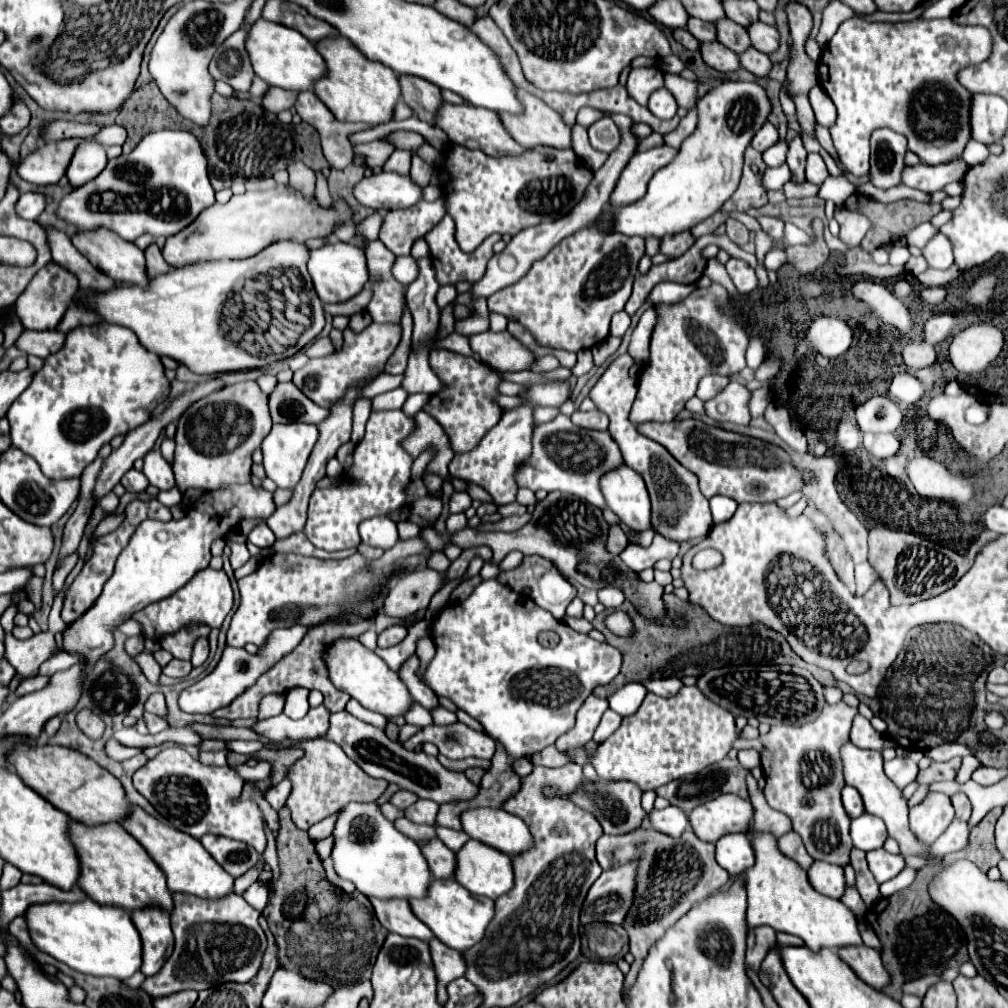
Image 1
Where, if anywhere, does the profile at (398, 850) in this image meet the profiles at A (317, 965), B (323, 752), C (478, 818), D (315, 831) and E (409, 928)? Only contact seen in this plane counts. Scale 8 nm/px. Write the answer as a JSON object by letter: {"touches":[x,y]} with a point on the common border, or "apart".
{"A":{"touches":[362,893]},"B":{"touches":[358,801]},"C":"apart","D":{"touches":[335,822]},"E":{"touches":[389,899]}}

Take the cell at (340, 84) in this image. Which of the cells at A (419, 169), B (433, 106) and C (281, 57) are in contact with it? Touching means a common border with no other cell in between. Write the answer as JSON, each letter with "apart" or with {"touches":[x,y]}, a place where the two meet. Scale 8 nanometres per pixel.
{"A":"apart","B":{"touches":[400,87]},"C":{"touches":[325,64]}}

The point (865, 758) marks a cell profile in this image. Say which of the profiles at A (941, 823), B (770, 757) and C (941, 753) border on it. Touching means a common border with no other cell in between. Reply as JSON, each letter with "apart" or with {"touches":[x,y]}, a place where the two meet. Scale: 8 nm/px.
{"A":{"touches":[912,832]},"B":{"touches":[841,762]},"C":"apart"}

